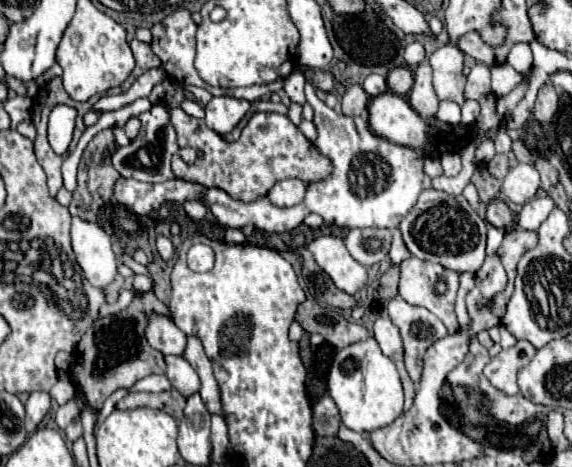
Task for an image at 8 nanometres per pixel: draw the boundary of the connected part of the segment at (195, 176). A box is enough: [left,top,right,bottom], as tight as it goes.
[171,108,333,200]

